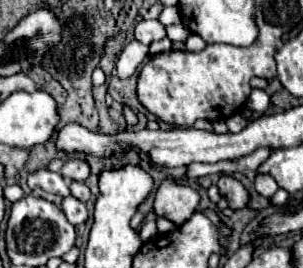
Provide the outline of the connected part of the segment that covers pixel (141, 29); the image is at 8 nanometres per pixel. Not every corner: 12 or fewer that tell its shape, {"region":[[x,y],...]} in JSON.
{"region":[[139,21],[135,39],[149,45],[165,37],[165,27],[157,21]]}

